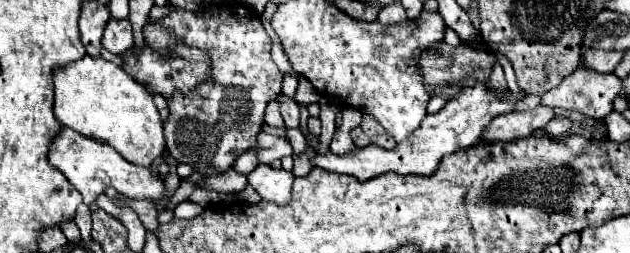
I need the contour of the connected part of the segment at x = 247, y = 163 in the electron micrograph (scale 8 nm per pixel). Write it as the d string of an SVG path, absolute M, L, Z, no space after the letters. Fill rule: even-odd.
M253 147L253 149L249 149L245 155L241 155L241 157L235 161L233 167L235 167L239 173L245 173L245 175L247 175L251 169L257 167L257 163L259 163L259 161L257 161L257 147Z

